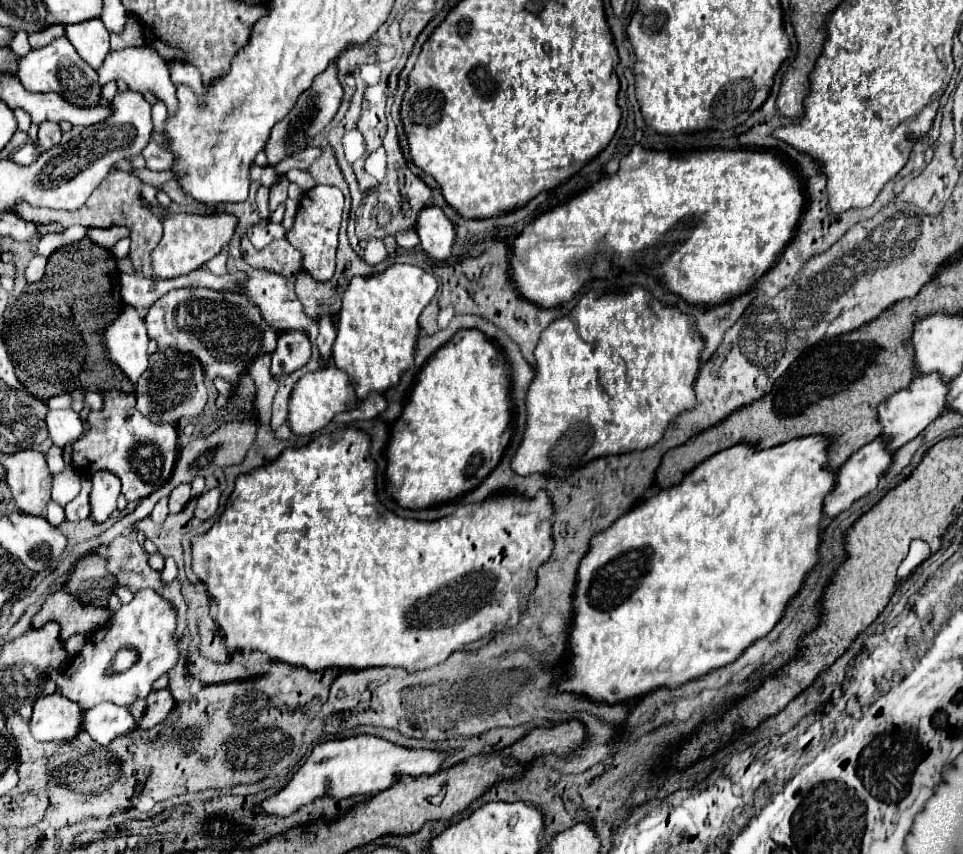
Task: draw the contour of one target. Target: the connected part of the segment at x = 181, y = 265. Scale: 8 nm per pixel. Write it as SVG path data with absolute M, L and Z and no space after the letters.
M166 212L164 236L152 252L152 270L158 278L176 278L190 274L192 270L206 264L210 258L228 248L230 238L236 228L236 218L232 214L184 214L184 212Z

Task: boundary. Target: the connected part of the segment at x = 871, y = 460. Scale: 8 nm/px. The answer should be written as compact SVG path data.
M880 438L872 440L870 444L862 446L858 452L854 452L854 454L842 464L842 468L836 472L834 488L832 488L832 492L824 498L824 508L822 508L822 510L824 510L824 516L828 516L828 518L838 516L840 512L848 510L858 498L862 498L862 496L866 496L870 490L874 490L874 488L878 486L880 476L888 470L890 462L892 462L892 454L886 450L886 442L882 442Z

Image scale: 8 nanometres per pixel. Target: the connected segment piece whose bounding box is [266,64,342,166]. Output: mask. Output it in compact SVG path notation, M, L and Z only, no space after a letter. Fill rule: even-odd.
M330 64L330 68L326 72L322 72L322 76L316 76L314 84L302 92L302 96L298 96L298 104L294 106L294 112L290 112L290 116L286 116L286 120L280 120L270 134L270 140L266 144L266 156L270 166L278 164L284 156L290 156L302 148L306 148L308 138L316 136L320 130L324 130L326 124L330 124L330 120L334 118L338 106L342 100L342 86L338 82L338 70L336 64Z

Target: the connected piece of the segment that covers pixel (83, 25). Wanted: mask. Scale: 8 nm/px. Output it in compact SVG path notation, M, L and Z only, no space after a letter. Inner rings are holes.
M100 18L84 20L78 24L66 24L66 38L76 48L80 58L94 70L104 62L108 54L108 30Z

